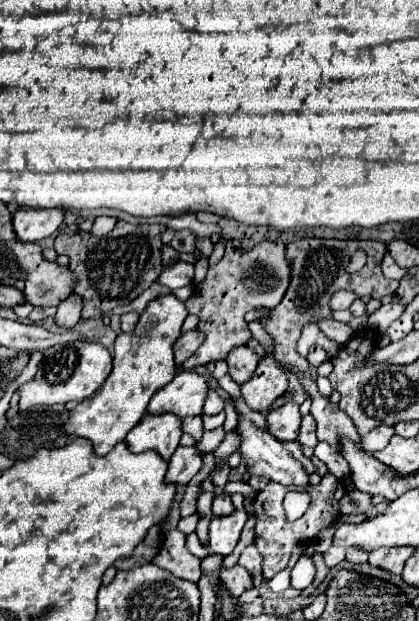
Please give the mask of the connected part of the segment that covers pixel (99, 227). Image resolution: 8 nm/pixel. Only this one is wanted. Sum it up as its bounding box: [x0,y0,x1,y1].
[91,217,117,237]

